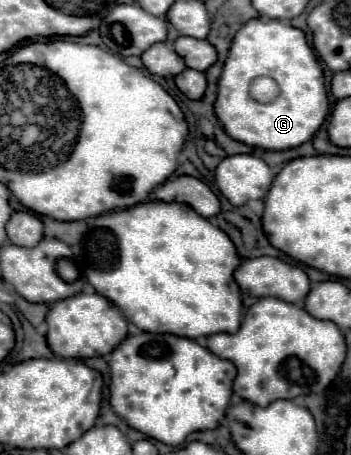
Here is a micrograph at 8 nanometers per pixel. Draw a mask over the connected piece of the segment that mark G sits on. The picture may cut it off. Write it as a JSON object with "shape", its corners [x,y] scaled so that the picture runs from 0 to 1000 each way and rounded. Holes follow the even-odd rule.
{"shape":[[[746,37],[712,42],[701,55],[689,55],[689,64],[667,77],[661,103],[650,112],[650,130],[638,138],[638,152],[621,178],[621,218],[610,226],[610,244],[627,270],[638,275],[638,288],[661,305],[718,323],[803,332],[803,327],[832,327],[883,310],[937,251],[937,233],[932,200],[923,196],[920,154],[906,138],[906,125],[895,121],[889,103],[872,90],[872,73],[792,42],[746,42]],[[729,169],[775,169],[792,182],[798,204],[781,222],[741,226],[712,213],[707,196]]]}

